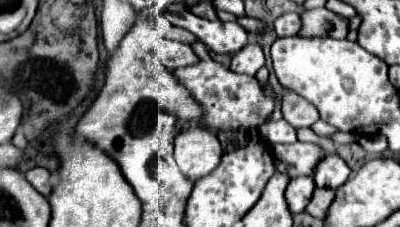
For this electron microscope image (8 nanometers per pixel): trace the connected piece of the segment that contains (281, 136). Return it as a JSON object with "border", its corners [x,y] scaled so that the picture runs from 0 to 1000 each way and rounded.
{"border":[[[710,524],[665,533],[660,551],[645,559],[645,586],[650,586],[655,621],[665,621],[670,639],[735,630],[740,621],[740,568],[730,551],[720,551],[720,542],[710,542]]]}

